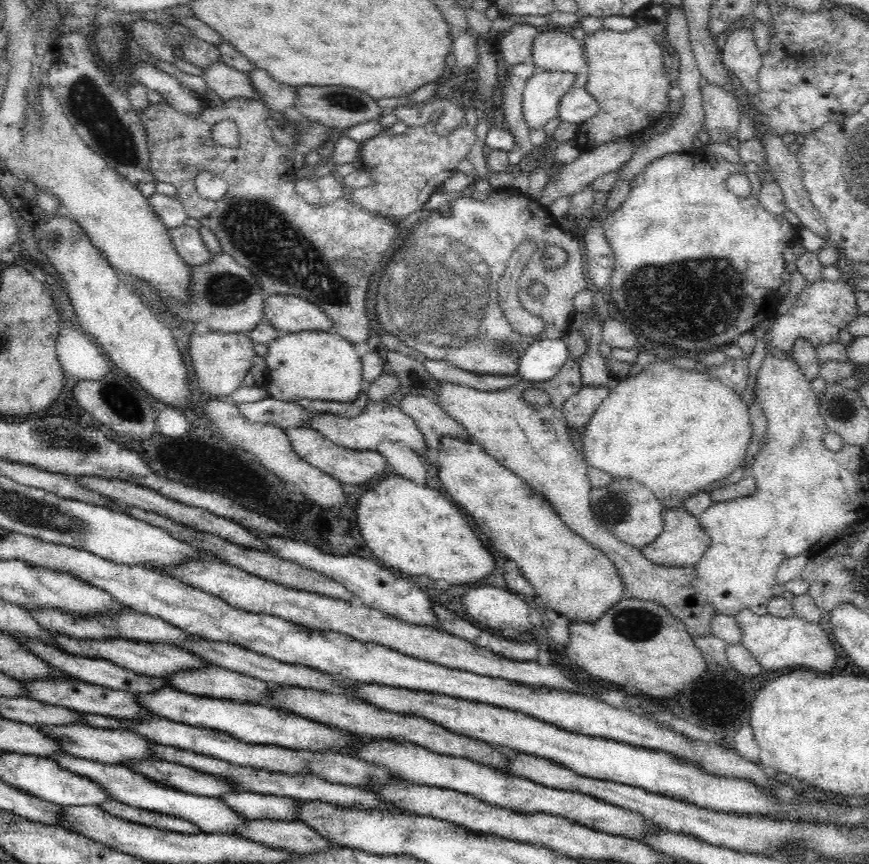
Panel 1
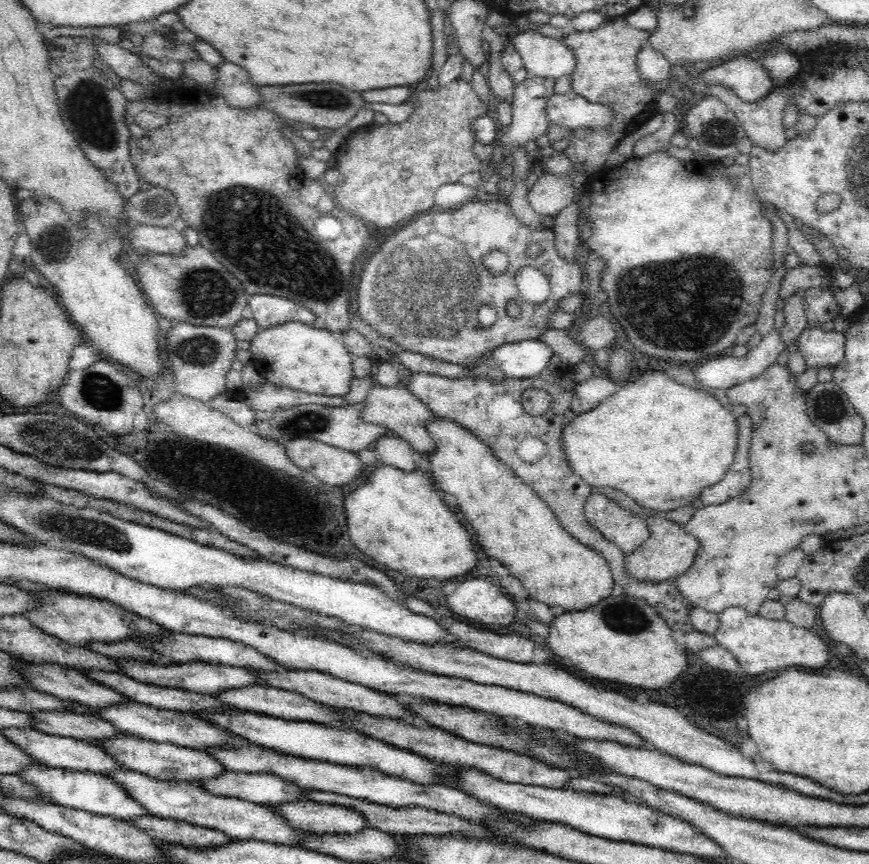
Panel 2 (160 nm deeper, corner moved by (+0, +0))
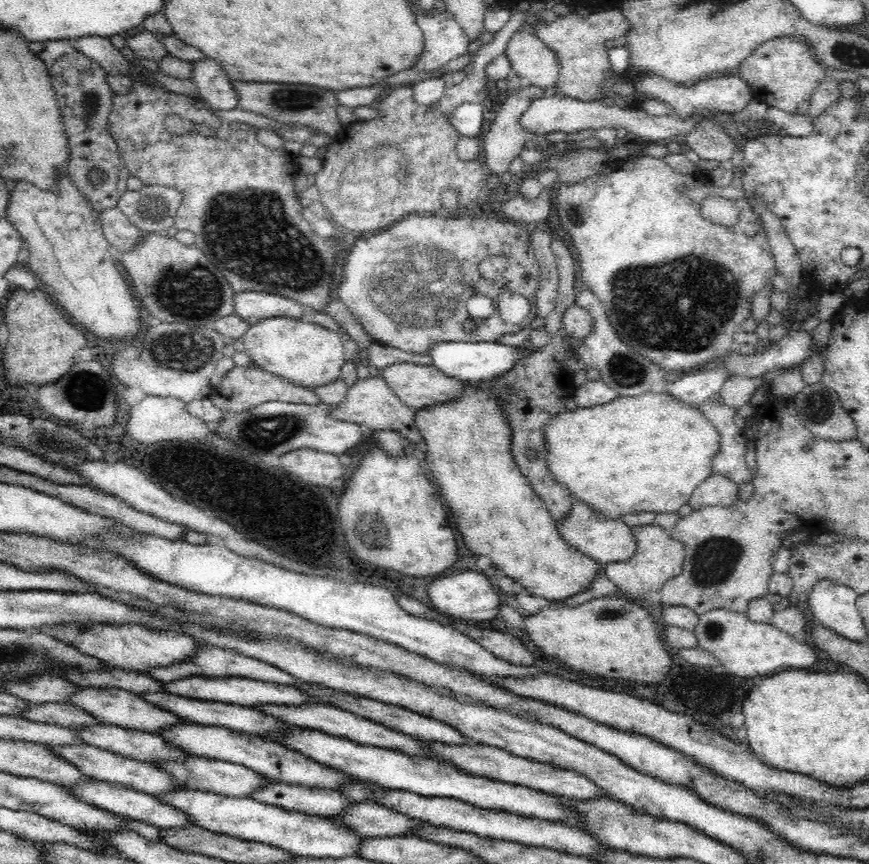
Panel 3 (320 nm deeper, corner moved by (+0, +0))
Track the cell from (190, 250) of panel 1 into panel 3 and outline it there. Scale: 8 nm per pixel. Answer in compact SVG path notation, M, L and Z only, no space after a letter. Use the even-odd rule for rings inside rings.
M117 206L101 210L98 213L98 222L102 225L106 240L118 252L132 250L138 244L138 240L144 236L144 231L130 223Z

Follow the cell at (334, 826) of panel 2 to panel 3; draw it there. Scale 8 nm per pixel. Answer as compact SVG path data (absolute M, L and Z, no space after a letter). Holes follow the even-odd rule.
M374 801L354 803L345 815L335 816L335 821L364 837L416 835L426 823L396 812Z

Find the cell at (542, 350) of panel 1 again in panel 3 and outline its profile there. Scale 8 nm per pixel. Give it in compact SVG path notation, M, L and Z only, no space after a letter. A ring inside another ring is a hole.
M440 340L428 346L424 357L430 361L430 365L440 370L446 376L464 382L488 381L492 376L500 376L507 373L518 360L524 357L522 350L510 345L494 342L452 342Z

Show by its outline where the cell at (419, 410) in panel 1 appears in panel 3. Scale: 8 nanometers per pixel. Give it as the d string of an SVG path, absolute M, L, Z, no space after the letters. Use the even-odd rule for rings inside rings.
M380 378L358 380L346 390L342 402L330 405L328 416L338 420L352 422L368 430L384 430L391 428L408 439L412 445L422 446L423 438L414 422L415 409L406 406L392 392L392 389Z

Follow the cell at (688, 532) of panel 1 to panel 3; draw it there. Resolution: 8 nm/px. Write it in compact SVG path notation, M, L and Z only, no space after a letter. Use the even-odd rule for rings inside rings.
M658 525L634 526L631 534L636 538L634 556L624 561L612 561L604 564L604 574L616 586L616 594L631 601L641 602L652 592L659 593L666 581L676 576L682 570L684 560L684 545L672 539L668 530Z

